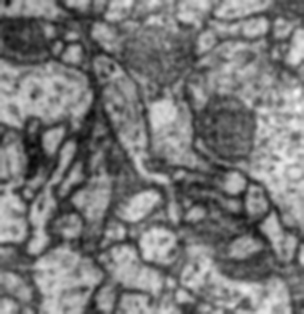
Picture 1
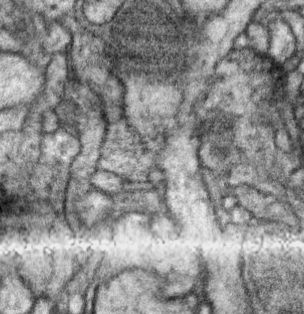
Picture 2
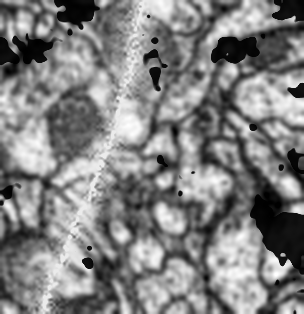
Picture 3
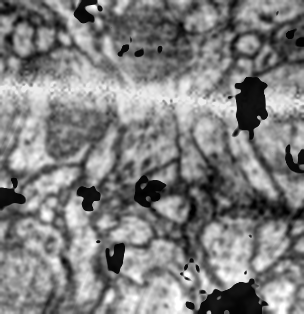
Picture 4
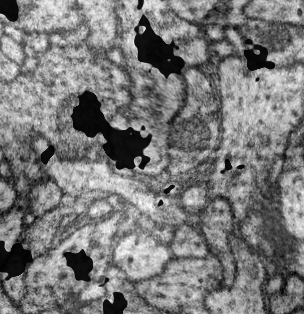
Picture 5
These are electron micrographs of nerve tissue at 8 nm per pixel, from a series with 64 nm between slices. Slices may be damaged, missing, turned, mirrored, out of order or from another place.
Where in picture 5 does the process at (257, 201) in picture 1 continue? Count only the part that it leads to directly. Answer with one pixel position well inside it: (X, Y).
(43, 198)

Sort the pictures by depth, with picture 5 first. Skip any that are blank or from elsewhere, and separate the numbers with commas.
5, 1, 3, 4, 2

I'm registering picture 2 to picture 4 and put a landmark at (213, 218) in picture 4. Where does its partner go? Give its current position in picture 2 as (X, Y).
(65, 219)

